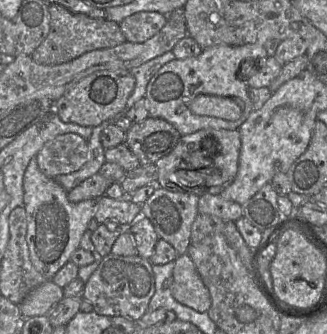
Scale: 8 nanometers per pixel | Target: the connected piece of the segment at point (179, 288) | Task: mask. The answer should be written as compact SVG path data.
M188 254L179 255L174 261L172 296L179 303L197 312L208 312L212 299Z

